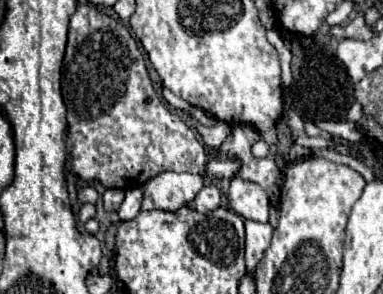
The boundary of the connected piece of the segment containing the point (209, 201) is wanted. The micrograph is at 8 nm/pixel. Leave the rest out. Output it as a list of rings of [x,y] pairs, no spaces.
[[[204,186],[196,198],[194,198],[194,208],[198,212],[210,212],[220,206],[220,190],[216,186]]]

